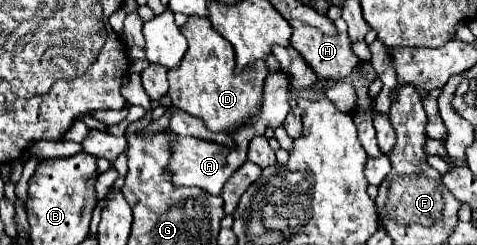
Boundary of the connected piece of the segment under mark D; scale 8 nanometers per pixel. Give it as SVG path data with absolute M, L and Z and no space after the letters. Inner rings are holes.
M188 18L182 26L182 34L188 40L188 50L180 66L168 70L170 90L168 96L172 104L200 120L212 132L234 134L248 122L260 116L262 88L268 76L266 62L256 62L240 74L234 74L234 50L228 40L224 40L206 18Z

